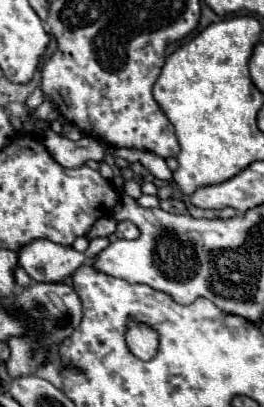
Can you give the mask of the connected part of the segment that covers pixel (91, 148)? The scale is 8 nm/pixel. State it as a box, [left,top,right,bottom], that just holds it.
[43,129,105,169]

